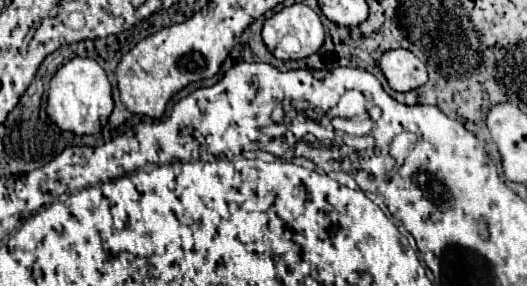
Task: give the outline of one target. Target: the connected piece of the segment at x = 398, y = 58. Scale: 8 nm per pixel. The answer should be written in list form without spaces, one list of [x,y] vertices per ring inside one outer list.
[[[406,49],[386,51],[380,59],[380,67],[384,77],[388,79],[388,85],[400,93],[418,89],[428,81],[428,71],[424,61],[420,61]]]

